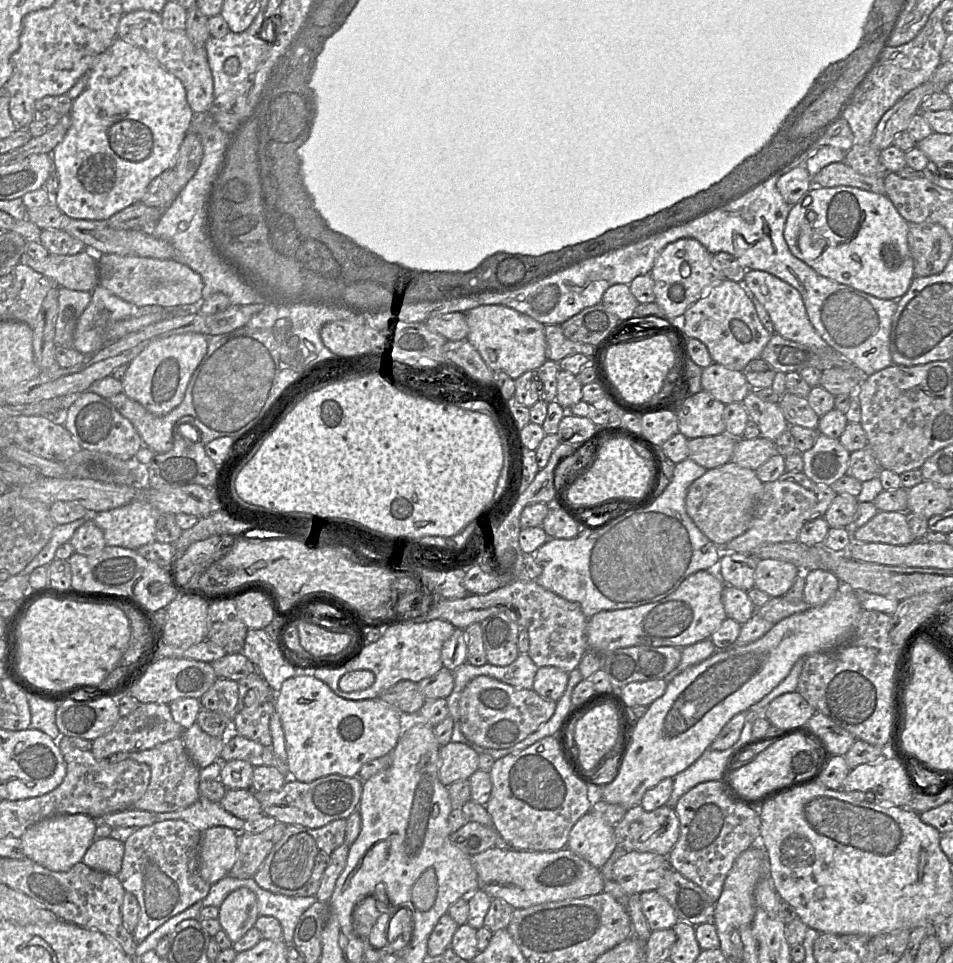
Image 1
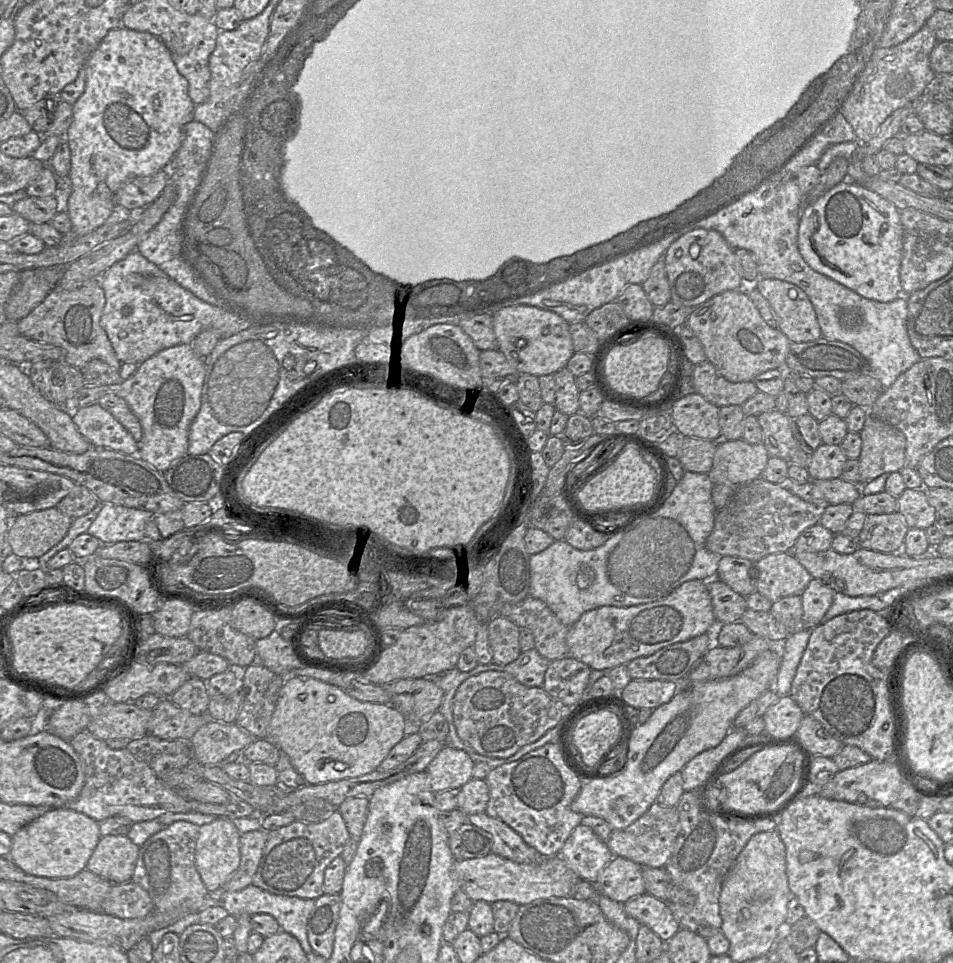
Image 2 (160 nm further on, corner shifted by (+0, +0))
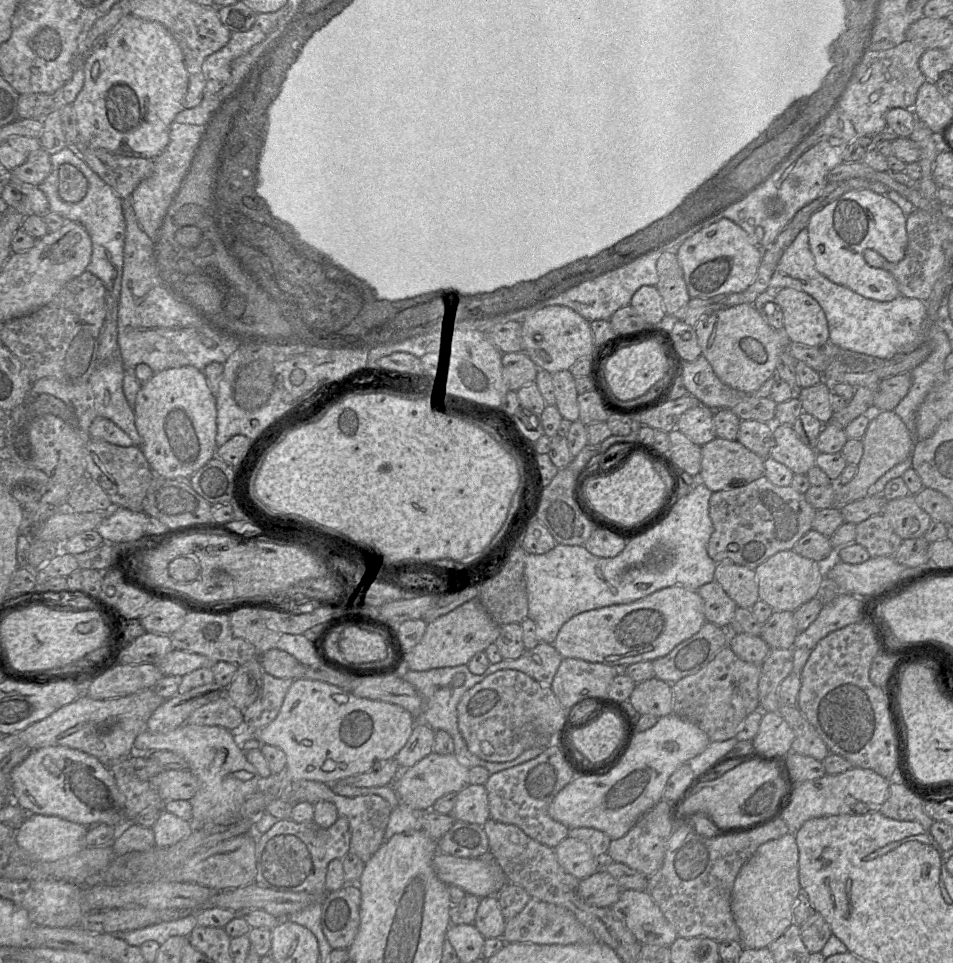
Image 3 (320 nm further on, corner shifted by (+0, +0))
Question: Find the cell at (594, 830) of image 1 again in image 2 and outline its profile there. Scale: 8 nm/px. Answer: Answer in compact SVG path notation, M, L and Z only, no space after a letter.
M583 824L573 830L558 855L577 876L592 884L614 857L607 843Z

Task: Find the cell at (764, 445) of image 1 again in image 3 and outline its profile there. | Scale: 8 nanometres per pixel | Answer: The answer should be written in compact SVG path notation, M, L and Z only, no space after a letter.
M719 437L701 446L698 481L712 492L734 488L764 476L764 458L737 440Z

